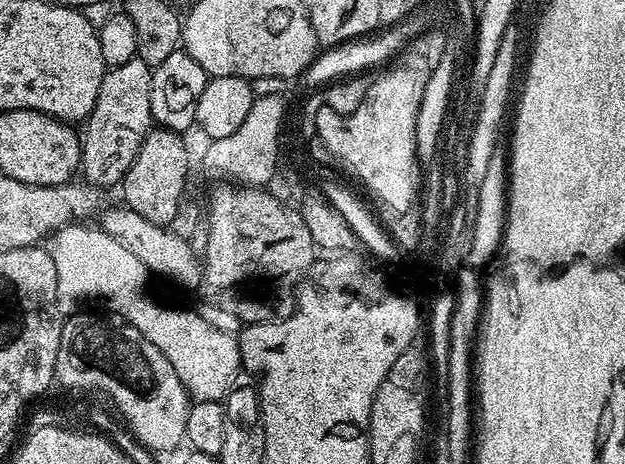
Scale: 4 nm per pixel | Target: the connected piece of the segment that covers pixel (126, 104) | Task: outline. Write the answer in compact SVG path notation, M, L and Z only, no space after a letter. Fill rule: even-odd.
M138 58L105 71L98 102L94 102L94 110L83 125L84 132L82 128L79 171L82 176L84 172L87 183L108 190L111 184L119 185L126 170L130 170L130 162L134 162L142 142L154 127L150 114L151 81L152 69Z

